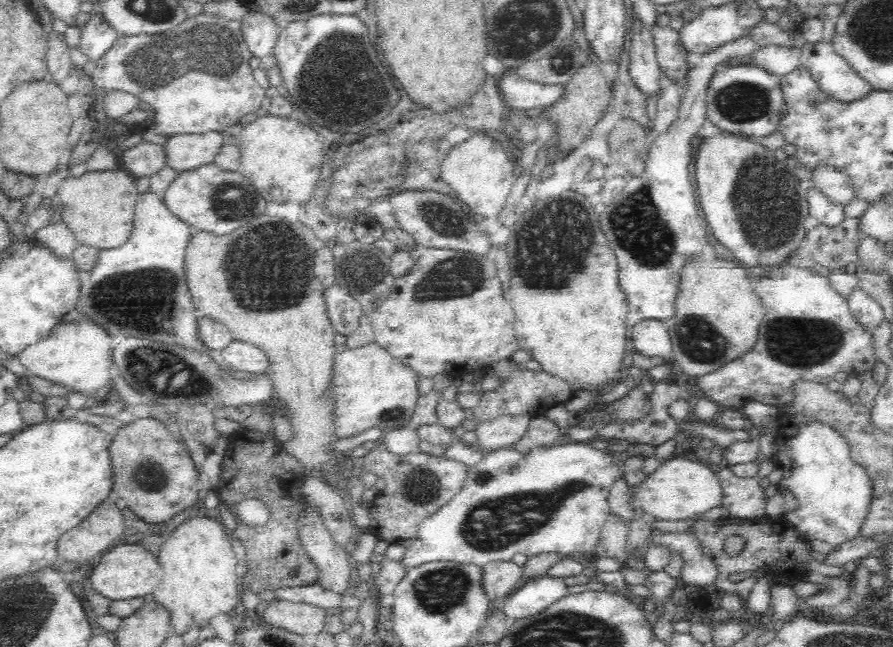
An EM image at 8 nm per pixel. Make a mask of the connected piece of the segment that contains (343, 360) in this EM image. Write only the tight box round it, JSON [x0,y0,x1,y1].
[334,340,420,437]

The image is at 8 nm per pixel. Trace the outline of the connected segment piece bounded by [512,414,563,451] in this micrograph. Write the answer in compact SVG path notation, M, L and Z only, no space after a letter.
M532 414L524 436L521 436L520 440L517 440L512 446L523 451L538 445L554 445L562 438L562 429L553 421L550 421L544 414Z

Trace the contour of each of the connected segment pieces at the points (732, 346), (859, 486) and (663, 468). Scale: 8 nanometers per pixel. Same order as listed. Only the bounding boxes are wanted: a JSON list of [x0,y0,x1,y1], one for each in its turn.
[[664,256,764,376],[775,423,876,547],[633,453,724,520]]

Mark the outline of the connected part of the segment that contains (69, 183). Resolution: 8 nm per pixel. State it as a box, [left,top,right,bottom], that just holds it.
[57,170,140,250]

